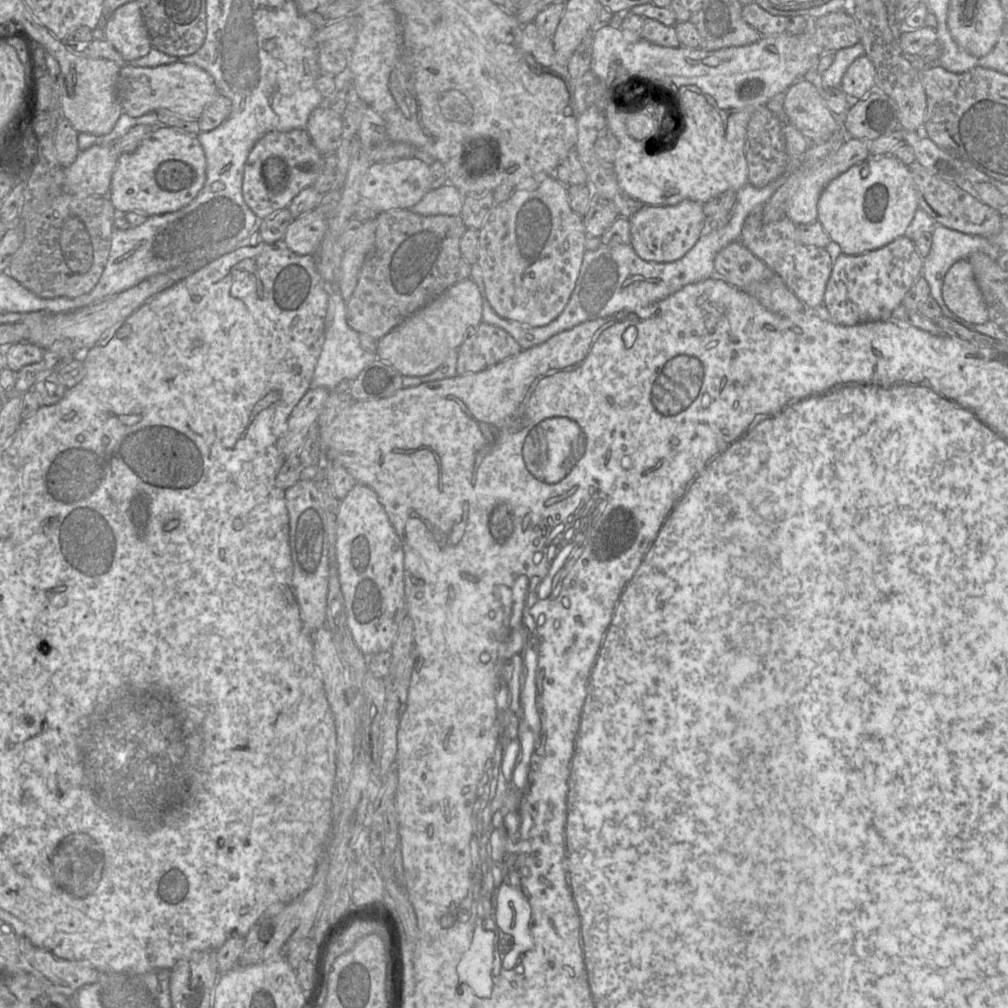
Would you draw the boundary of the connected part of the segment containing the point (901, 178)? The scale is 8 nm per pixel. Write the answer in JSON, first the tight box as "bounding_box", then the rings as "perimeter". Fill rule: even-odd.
{"bounding_box":[817,154,918,255],"perimeter":[[[887,154],[870,157],[866,162],[852,166],[832,180],[820,195],[817,220],[830,239],[839,245],[841,253],[860,255],[884,247],[904,236],[918,208],[917,191],[909,167],[892,154]],[[866,166],[869,168],[869,173],[867,176],[862,176],[862,169]]]}

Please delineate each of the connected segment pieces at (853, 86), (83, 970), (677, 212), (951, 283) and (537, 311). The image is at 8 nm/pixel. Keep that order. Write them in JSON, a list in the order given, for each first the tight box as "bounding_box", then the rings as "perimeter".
[{"bounding_box":[840,55,875,100],"perimeter":[[[865,55],[857,58],[843,75],[840,88],[852,100],[861,100],[875,87],[875,67]]]},{"bounding_box":[29,948,99,997],"perimeter":[[[34,948],[29,964],[68,997],[98,979],[99,971],[91,962],[62,959],[42,948]]]},{"bounding_box":[629,199,707,263],"perimeter":[[[685,199],[673,206],[643,205],[629,218],[630,245],[648,262],[666,263],[682,258],[698,241],[707,217],[703,204]]]},{"bounding_box":[942,259,989,324],"perimeter":[[[968,259],[955,262],[944,277],[942,296],[946,306],[972,324],[989,320],[988,309]]]},{"bounding_box":[478,174,585,327],"perimeter":[[[554,174],[532,176],[536,189],[514,189],[507,201],[494,204],[478,230],[478,260],[485,293],[493,310],[506,319],[532,327],[547,325],[557,318],[574,290],[585,249],[583,217],[570,207],[567,187]]]}]

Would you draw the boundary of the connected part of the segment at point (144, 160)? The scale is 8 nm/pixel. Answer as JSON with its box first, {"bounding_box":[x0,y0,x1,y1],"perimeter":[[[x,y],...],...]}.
{"bounding_box":[108,126,206,216],"perimeter":[[[157,126],[132,153],[119,155],[108,198],[120,213],[144,211],[149,216],[175,212],[188,205],[203,188],[206,158],[197,137],[176,128]]]}

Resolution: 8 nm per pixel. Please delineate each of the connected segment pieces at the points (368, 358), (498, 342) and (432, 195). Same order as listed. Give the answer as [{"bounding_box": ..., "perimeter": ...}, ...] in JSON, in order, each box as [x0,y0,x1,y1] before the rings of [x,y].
[{"bounding_box":[310,288,377,389],"perimeter":[[[330,288],[325,317],[325,340],[316,363],[310,389],[335,388],[343,380],[354,380],[377,357],[377,341],[371,336],[358,333],[346,322],[346,302],[337,288]]]},{"bounding_box":[457,321,521,374],"perimeter":[[[481,321],[457,349],[457,374],[485,370],[521,350],[520,345],[505,330]]]},{"bounding_box":[409,183,464,215],"perimeter":[[[450,183],[428,191],[409,210],[419,215],[460,215],[464,197]]]}]

